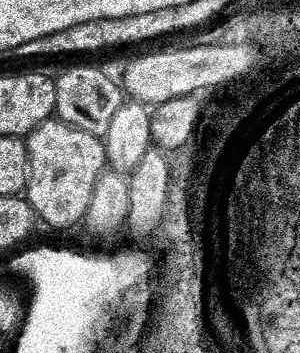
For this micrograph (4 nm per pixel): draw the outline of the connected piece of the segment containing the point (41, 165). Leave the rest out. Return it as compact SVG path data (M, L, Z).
M53 117L46 120L38 129L34 129L32 134L27 136L26 142L30 161L26 198L36 212L37 220L41 224L49 223L52 227L72 227L75 223L83 224L90 209L90 201L94 197L94 189L106 170L103 138L86 133L77 127L71 127L70 124L62 123L59 118Z

